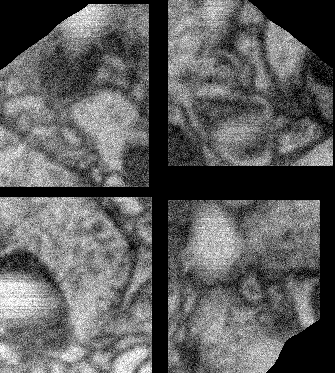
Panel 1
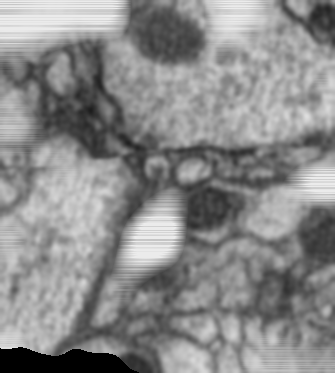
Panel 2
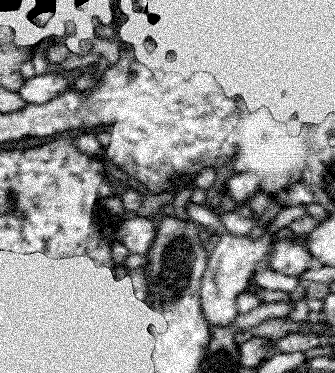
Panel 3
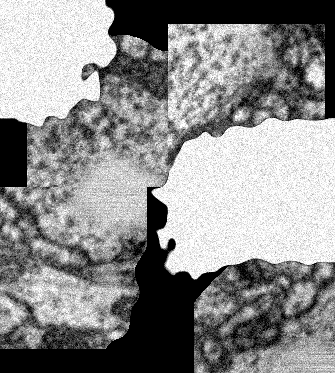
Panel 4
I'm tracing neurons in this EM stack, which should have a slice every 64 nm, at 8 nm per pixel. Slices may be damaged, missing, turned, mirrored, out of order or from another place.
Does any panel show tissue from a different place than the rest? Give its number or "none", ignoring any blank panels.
none

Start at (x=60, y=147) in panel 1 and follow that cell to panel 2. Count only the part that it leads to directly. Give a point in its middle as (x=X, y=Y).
(x=229, y=170)

